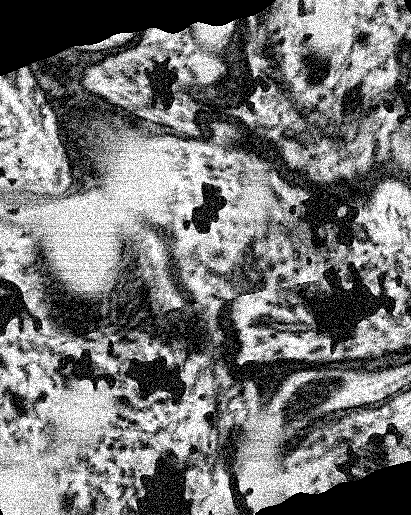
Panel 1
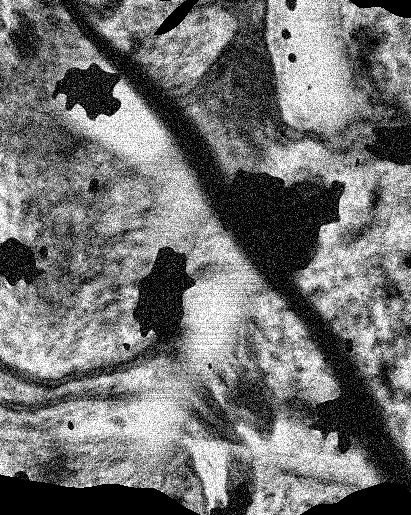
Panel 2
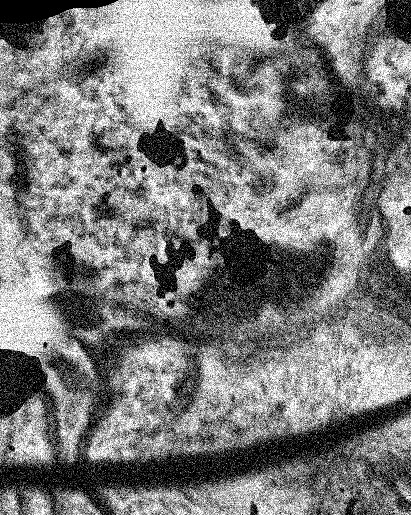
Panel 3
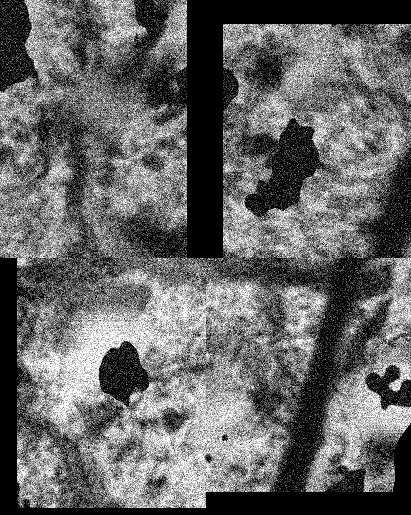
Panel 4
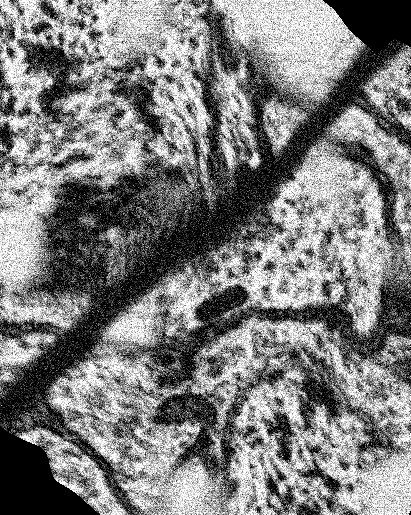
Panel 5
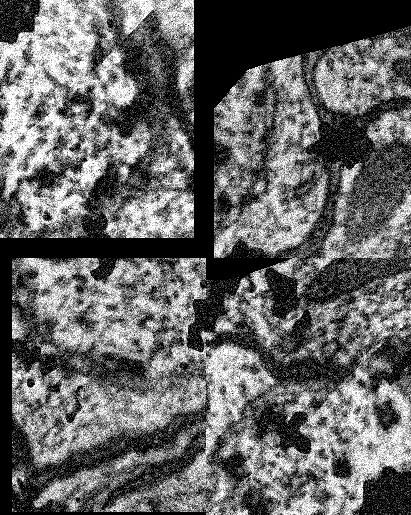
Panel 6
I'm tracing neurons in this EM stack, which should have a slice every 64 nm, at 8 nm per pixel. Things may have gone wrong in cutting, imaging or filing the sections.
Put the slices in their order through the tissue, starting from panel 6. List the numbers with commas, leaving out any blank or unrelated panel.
6, 4, 3, 2, 1, 5

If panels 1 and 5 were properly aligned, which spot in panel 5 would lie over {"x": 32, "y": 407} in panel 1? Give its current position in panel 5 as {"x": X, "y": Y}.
{"x": 15, "y": 72}

